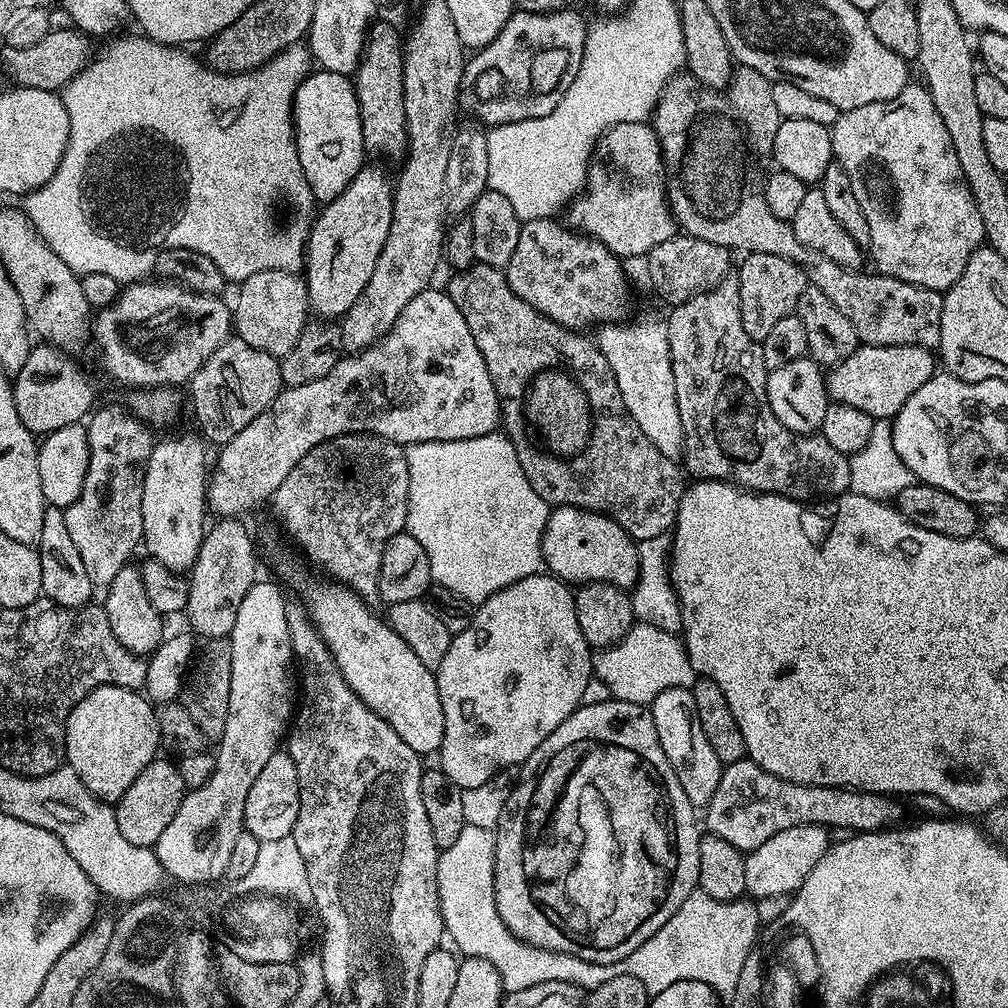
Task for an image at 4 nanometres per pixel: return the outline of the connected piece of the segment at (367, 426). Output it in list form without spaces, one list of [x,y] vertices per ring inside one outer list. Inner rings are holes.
[[[429,286],[423,288],[414,298],[410,298],[410,302],[406,302],[406,308],[402,310],[402,314],[398,314],[398,318],[390,331],[376,343],[371,344],[369,348],[364,348],[361,352],[355,354],[345,355],[336,363],[334,370],[330,370],[330,374],[322,374],[322,378],[314,378],[314,382],[306,382],[302,386],[294,386],[293,388],[287,386],[281,388],[280,393],[274,398],[274,402],[270,402],[270,406],[266,410],[262,410],[262,414],[258,414],[258,418],[254,418],[254,422],[250,422],[250,426],[246,426],[246,430],[234,434],[234,438],[230,438],[230,442],[226,442],[219,449],[220,457],[216,460],[216,468],[214,464],[210,472],[206,489],[206,504],[211,511],[213,508],[217,512],[215,514],[217,517],[243,517],[245,515],[243,512],[258,507],[263,500],[264,503],[271,501],[272,496],[278,490],[278,486],[282,486],[282,482],[286,482],[286,474],[290,474],[290,470],[294,470],[294,466],[298,466],[298,462],[302,458],[306,458],[306,454],[310,454],[310,450],[314,450],[314,446],[339,436],[349,436],[352,432],[363,432],[369,436],[381,436],[395,444],[407,446],[427,440],[465,440],[466,438],[488,436],[497,431],[501,424],[500,400],[496,396],[494,382],[490,378],[490,370],[486,370],[486,362],[482,362],[482,350],[478,350],[478,346],[474,342],[474,334],[470,334],[470,326],[466,326],[466,318],[462,318],[462,310],[458,310],[458,306],[454,306],[454,302],[448,297],[447,291],[440,289],[439,292],[436,286]]]

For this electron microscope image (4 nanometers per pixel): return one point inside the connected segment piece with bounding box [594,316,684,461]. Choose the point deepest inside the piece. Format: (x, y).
(639, 352)

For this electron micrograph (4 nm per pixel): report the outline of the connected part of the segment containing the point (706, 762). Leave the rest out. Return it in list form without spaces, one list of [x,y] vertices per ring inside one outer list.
[[[686,688],[662,690],[662,694],[652,700],[650,711],[654,730],[658,730],[658,742],[662,742],[662,754],[666,754],[682,790],[686,790],[686,798],[690,798],[693,808],[707,809],[710,798],[714,798],[714,790],[718,790],[724,769],[710,742],[706,742],[706,730],[702,730],[698,706],[694,706],[694,694]]]

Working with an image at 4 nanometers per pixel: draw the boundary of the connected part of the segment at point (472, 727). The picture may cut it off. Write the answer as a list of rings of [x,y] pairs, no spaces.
[[[537,574],[527,576],[502,590],[493,592],[490,598],[486,598],[472,612],[472,621],[466,626],[466,630],[455,633],[450,642],[450,650],[446,650],[446,658],[442,658],[442,666],[435,669],[436,685],[438,686],[438,698],[442,698],[442,718],[444,719],[444,733],[442,734],[442,746],[438,753],[438,767],[444,771],[446,778],[454,782],[459,788],[473,788],[482,786],[491,776],[497,776],[502,771],[515,769],[538,750],[538,746],[570,714],[581,707],[585,699],[584,691],[588,688],[588,680],[593,679],[592,675],[592,658],[593,649],[589,648],[586,638],[582,638],[582,630],[578,630],[578,618],[574,610],[574,592],[565,581],[559,576],[551,574]]]

